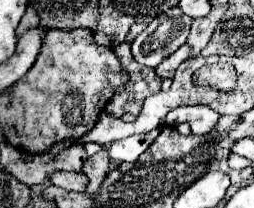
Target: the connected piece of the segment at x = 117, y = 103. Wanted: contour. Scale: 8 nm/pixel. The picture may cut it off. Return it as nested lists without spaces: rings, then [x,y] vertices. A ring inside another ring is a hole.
[[[134,24],[130,34],[126,36],[126,40],[114,48],[114,54],[118,56],[122,68],[128,72],[128,82],[124,82],[122,90],[118,90],[116,98],[112,98],[106,106],[106,112],[110,112],[116,118],[120,118],[126,112],[136,116],[140,112],[146,96],[156,94],[162,84],[162,80],[156,76],[156,72],[152,68],[138,64],[132,56],[130,44],[142,28],[146,28],[146,24]]]

